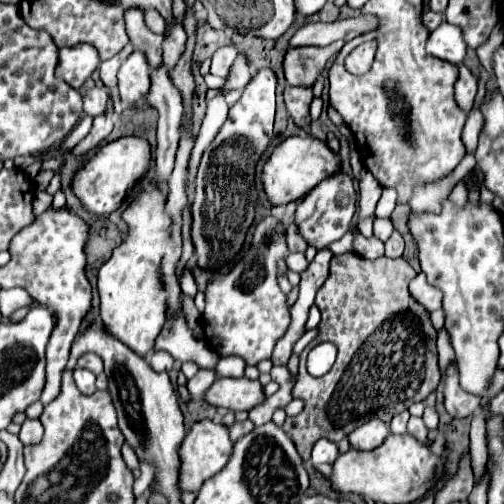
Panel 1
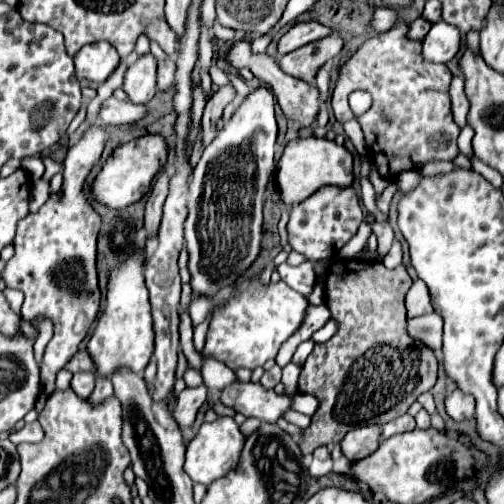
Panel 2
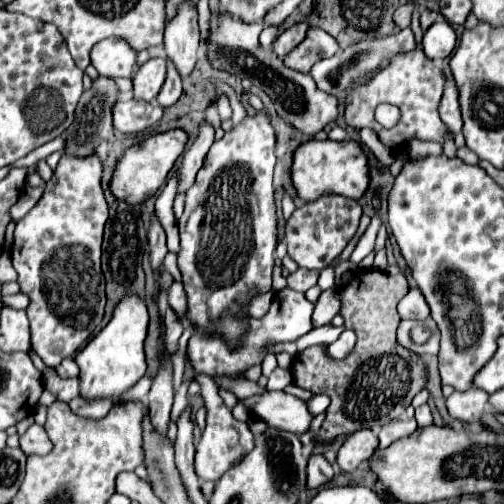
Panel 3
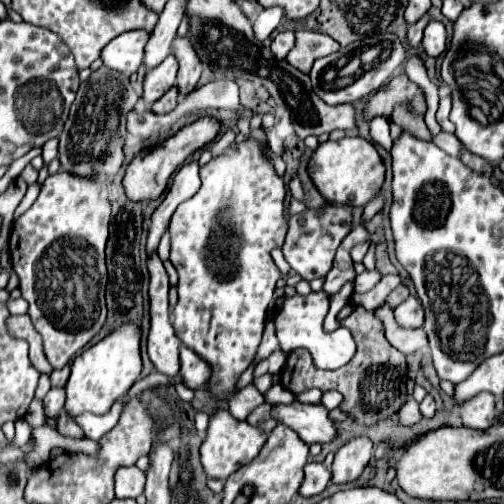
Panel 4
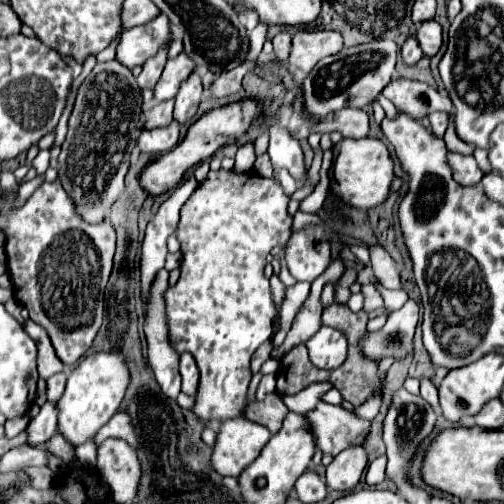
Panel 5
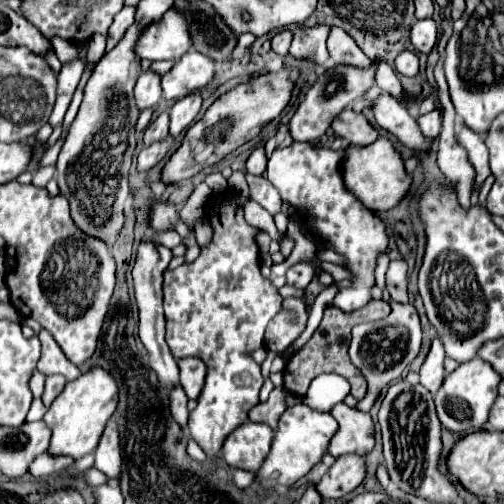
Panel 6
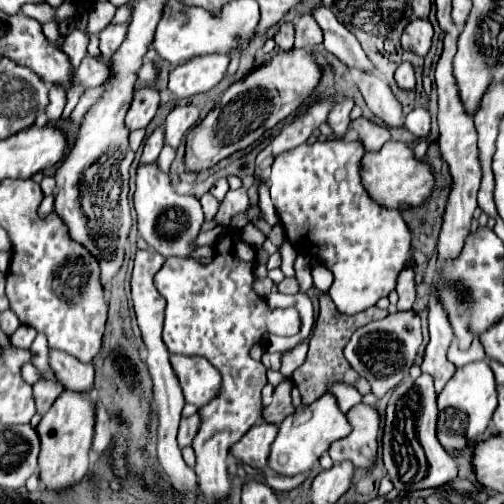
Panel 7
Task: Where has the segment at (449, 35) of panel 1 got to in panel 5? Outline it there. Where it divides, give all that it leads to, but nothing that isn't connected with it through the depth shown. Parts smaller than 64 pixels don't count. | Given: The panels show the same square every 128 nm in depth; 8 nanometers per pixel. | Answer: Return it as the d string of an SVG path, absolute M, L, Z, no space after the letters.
M436 20L422 22L418 34L416 34L420 48L426 56L434 56L442 46L442 26Z

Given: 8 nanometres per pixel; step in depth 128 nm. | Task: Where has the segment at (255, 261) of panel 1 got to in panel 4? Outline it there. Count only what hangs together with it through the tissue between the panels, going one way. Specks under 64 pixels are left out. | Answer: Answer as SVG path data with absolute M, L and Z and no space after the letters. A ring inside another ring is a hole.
M312 292L310 296L300 296L294 294L290 298L286 298L286 302L282 304L282 310L276 312L274 316L274 326L276 326L276 336L280 340L280 346L284 352L292 352L296 348L308 348L312 352L312 358L316 364L322 364L318 368L322 370L336 370L344 364L350 362L350 358L354 356L354 340L350 330L336 330L332 334L326 334L322 330L322 322L324 316L328 312L328 294L326 292ZM184 344L180 346L180 364L182 364L180 374L184 376L184 384L188 388L196 390L212 376L210 364L204 358L200 358L194 350L184 346Z

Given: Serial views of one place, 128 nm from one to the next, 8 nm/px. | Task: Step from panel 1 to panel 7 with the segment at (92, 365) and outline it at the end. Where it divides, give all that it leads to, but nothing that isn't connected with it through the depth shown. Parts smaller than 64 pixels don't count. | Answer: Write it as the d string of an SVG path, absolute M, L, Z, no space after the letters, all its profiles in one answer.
M44 380L38 382L34 386L34 398L36 398L36 410L40 414L46 414L50 410L50 406L54 404L54 400L62 394L62 384L56 380Z

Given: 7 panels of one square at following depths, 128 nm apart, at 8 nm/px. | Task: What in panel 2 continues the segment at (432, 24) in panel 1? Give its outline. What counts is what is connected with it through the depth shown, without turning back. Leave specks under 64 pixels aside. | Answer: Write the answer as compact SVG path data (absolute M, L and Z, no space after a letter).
M416 18L416 20L410 24L408 36L414 38L414 40L422 40L422 38L430 32L430 28L432 28L432 22L428 22L428 20L424 20L424 18Z

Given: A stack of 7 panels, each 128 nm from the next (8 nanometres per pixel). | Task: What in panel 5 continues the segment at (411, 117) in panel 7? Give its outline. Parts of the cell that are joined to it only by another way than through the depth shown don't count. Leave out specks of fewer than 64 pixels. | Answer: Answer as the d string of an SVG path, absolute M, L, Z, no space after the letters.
M432 112L430 116L430 124L432 124L432 130L436 136L444 136L446 128L448 128L448 120L450 120L450 114L448 112Z

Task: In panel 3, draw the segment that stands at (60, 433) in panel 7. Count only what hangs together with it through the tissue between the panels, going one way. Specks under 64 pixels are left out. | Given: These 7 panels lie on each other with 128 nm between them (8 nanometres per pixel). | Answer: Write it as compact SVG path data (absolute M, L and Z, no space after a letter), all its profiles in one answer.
M126 294L114 306L110 322L76 354L80 366L80 394L88 400L104 396L120 396L130 390L146 374L144 340L148 334L146 300L138 294Z

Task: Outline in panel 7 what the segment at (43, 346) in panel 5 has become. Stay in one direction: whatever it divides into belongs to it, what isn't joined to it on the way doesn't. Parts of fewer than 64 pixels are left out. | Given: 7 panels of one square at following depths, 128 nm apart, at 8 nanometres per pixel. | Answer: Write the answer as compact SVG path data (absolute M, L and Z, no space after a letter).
M50 350L50 368L56 376L56 380L60 380L64 384L64 388L70 390L84 390L90 392L94 388L94 366L92 364L84 364L80 360L76 360L74 356L62 352L62 350Z

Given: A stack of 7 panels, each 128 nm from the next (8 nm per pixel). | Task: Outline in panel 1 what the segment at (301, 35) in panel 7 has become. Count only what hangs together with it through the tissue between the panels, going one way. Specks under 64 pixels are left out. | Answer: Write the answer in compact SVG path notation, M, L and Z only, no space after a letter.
M338 40L330 46L306 46L306 48L288 48L284 58L284 74L290 86L312 86L320 72L326 68L328 60L340 52L345 42Z

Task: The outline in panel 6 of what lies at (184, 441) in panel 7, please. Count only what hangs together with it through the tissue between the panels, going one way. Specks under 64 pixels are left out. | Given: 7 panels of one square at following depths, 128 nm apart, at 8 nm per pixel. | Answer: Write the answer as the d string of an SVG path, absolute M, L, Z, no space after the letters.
M174 386L172 392L170 392L170 412L176 418L176 422L182 424L182 426L186 426L186 422L188 422L186 402L188 402L188 398L186 398L184 390L180 386Z

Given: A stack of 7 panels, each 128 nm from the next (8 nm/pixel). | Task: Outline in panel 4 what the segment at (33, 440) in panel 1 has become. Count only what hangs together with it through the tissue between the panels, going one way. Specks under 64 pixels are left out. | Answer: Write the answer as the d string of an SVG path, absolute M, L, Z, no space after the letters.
M48 424L34 428L32 430L32 440L34 440L34 450L26 452L24 456L30 464L36 464L36 466L48 462L48 456L50 456L52 448L82 450L82 452L88 452L88 454L96 454L96 448L98 448L98 444L88 440L88 438L82 438L82 440L66 438L66 436L58 434L54 428L50 428Z

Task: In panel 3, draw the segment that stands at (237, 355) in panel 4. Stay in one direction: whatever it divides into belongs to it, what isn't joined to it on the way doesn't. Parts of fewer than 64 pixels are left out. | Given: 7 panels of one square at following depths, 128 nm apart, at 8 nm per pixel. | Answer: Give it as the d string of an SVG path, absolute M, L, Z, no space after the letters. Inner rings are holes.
M264 112L246 116L240 124L232 126L232 130L228 130L220 140L212 144L204 166L198 170L192 188L186 192L186 208L182 218L178 220L182 244L182 250L178 254L178 266L188 296L186 318L198 330L224 334L230 346L234 346L246 330L246 324L236 318L238 312L246 312L242 304L246 304L256 294L256 290L268 290L272 286L274 250L278 242L272 186L272 170L276 164L274 144L276 132L270 124L270 116ZM224 310L228 310L228 316L220 322L218 318Z

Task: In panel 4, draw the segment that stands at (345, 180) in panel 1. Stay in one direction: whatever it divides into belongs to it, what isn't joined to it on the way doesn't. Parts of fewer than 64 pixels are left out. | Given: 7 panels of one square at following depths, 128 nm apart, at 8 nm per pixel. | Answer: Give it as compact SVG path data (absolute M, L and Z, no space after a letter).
M326 204L322 208L308 208L302 214L296 214L288 222L286 242L282 246L284 256L292 270L296 270L304 280L322 278L330 272L334 254L342 240L352 230L352 206L350 204Z

